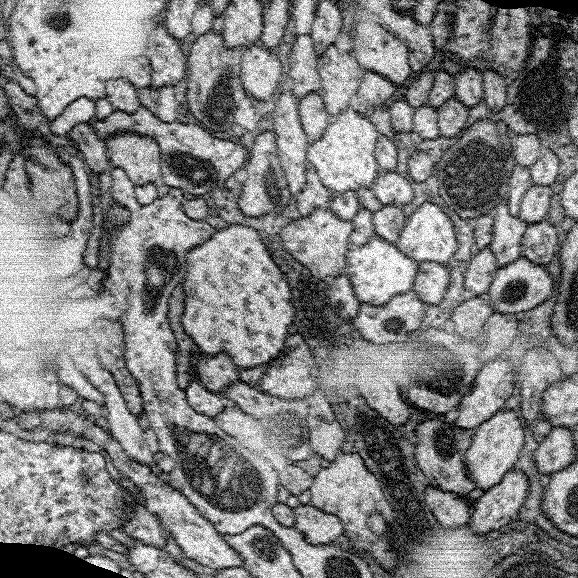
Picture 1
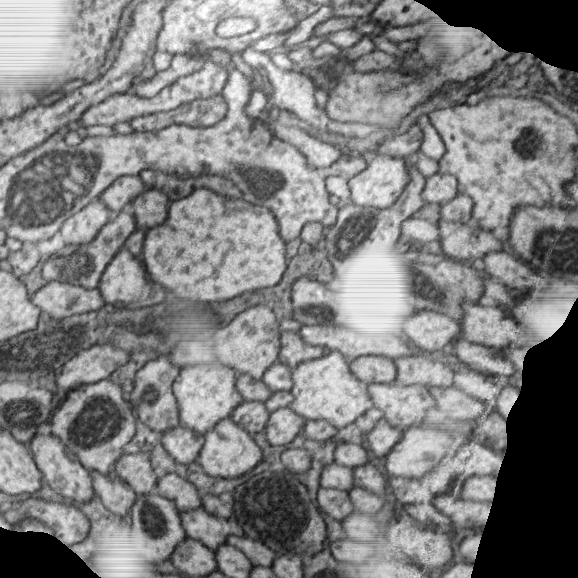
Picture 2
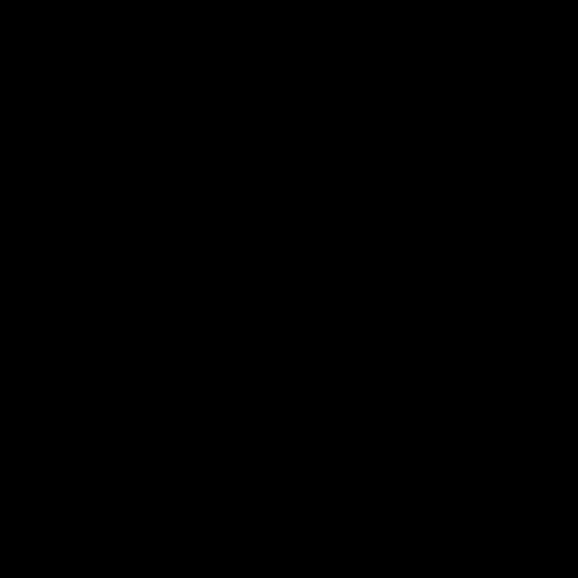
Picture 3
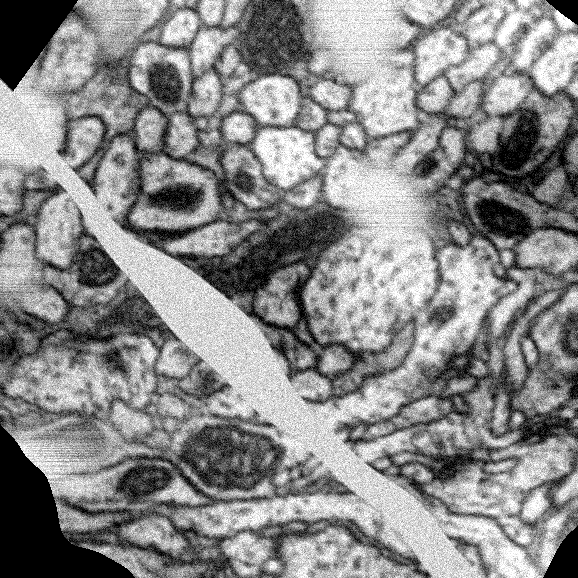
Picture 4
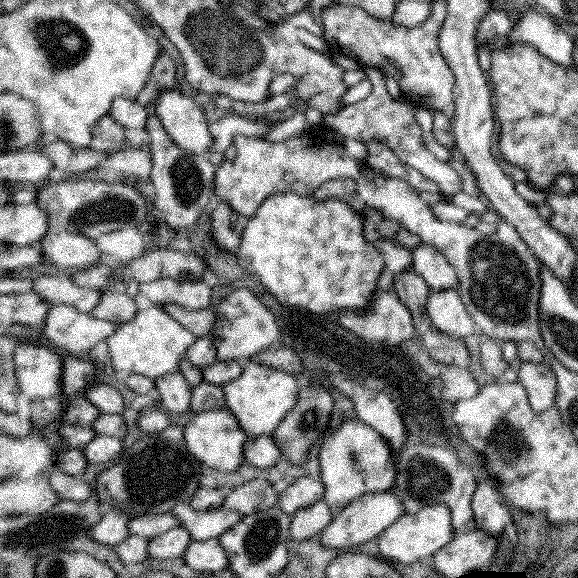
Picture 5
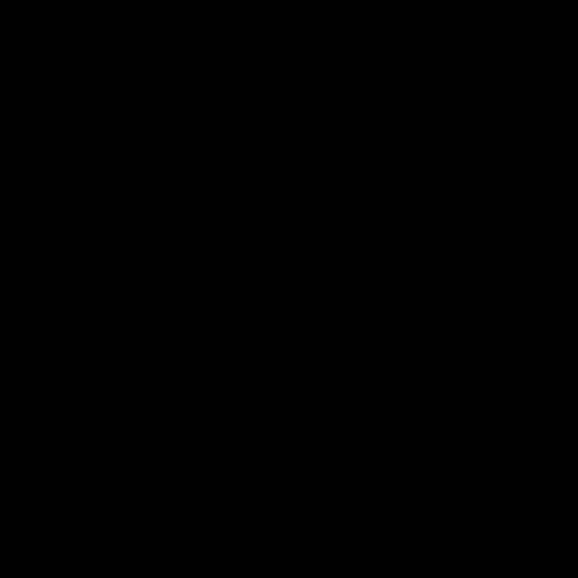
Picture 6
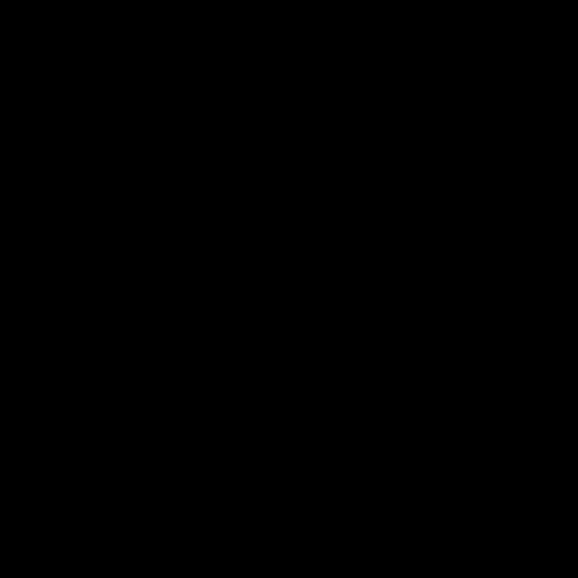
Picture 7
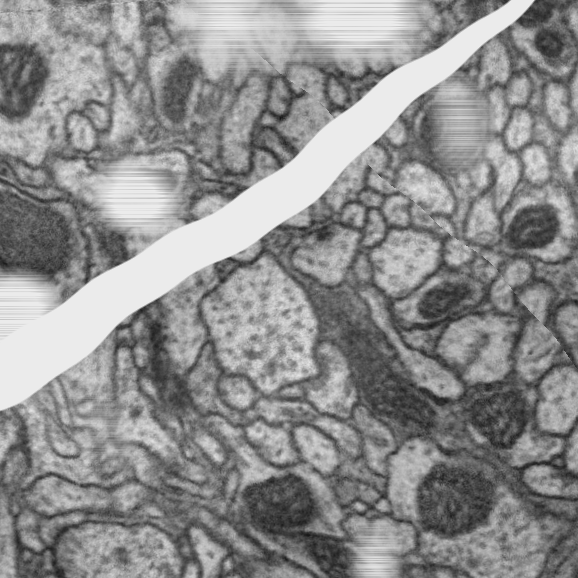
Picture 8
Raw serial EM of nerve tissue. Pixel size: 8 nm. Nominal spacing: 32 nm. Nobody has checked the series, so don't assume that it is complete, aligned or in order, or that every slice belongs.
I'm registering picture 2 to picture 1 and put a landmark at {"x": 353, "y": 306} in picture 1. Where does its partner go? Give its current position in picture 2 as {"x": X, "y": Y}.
{"x": 176, "y": 359}

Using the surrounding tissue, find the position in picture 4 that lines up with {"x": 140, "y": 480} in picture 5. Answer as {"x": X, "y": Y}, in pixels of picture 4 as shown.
{"x": 280, "y": 15}

